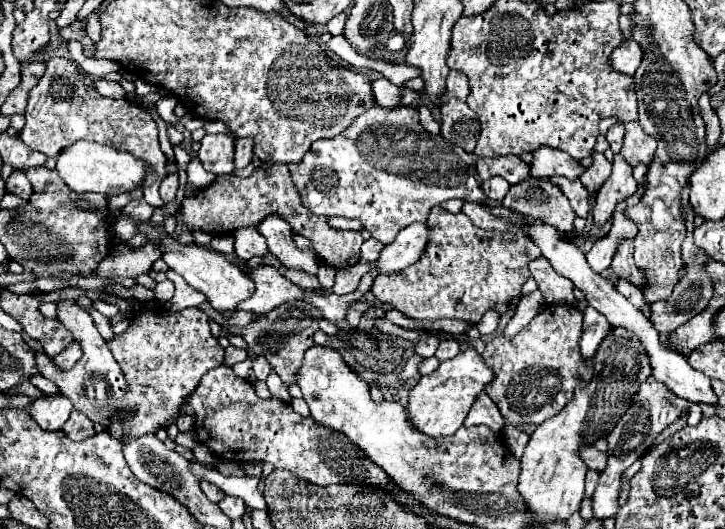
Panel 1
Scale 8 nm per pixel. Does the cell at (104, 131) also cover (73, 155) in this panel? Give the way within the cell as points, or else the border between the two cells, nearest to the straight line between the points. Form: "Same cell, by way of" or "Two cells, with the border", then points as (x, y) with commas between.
Two cells, with the border (57, 157), (64, 148), (80, 140), (87, 140), (116, 147), (116, 150), (128, 151), (128, 154), (133, 154), (136, 158), (144, 161), (147, 166)

